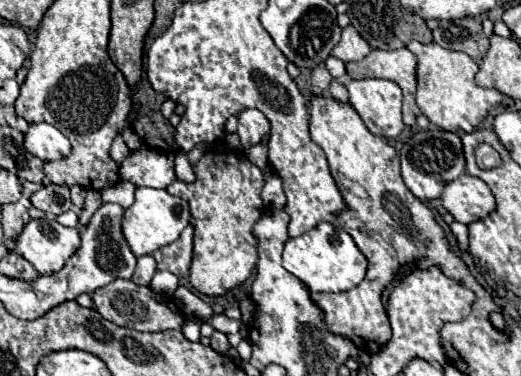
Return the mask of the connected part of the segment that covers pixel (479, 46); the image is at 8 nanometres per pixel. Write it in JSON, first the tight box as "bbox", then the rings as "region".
{"bbox":[433,16,489,62],"region":[[[471,16],[459,20],[441,20],[437,32],[433,34],[437,44],[443,48],[467,52],[475,62],[481,62],[489,48],[489,40],[483,36],[481,22]]]}

